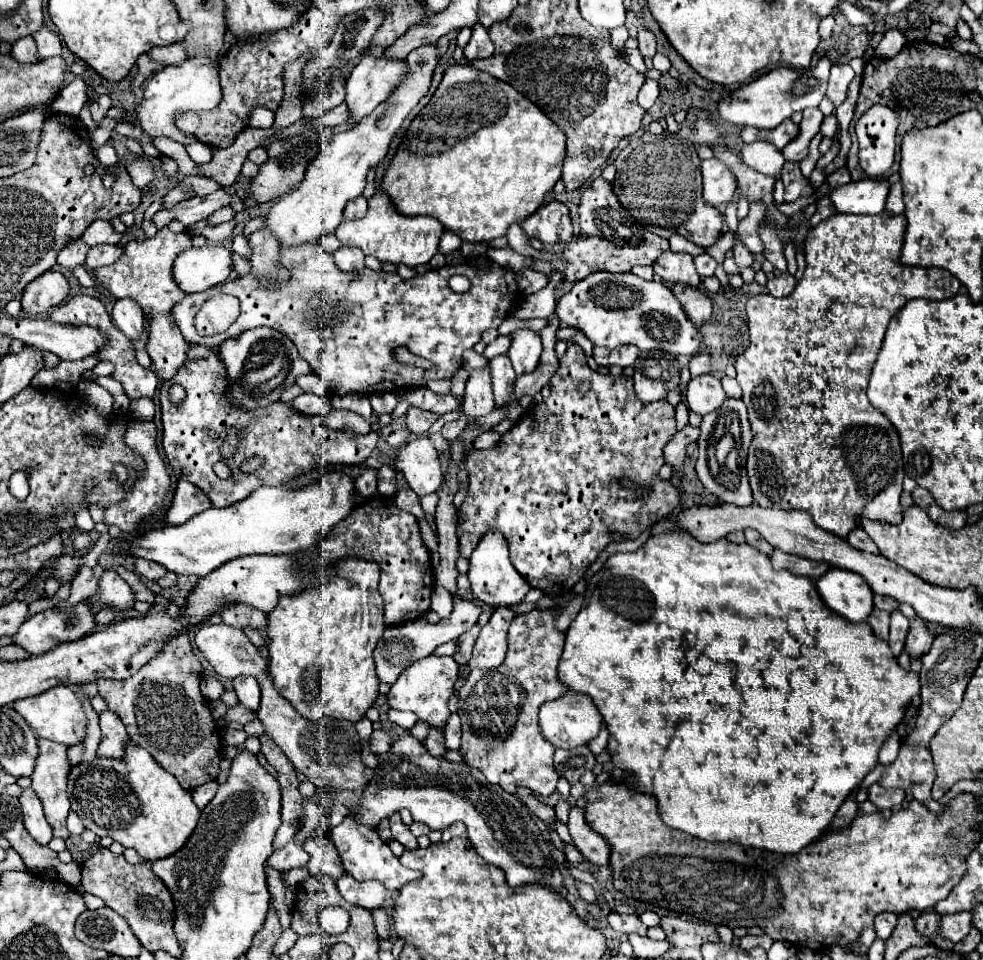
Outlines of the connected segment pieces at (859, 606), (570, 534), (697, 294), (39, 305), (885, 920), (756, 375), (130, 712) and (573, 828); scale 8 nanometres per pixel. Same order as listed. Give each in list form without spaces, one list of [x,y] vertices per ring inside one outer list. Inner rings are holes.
[[[833,567],[815,581],[815,587],[825,605],[849,621],[865,621],[873,611],[873,591],[853,571]]]
[[[575,343],[569,345],[549,387],[551,395],[523,415],[523,419],[501,437],[497,447],[487,451],[475,449],[467,455],[469,489],[459,507],[457,537],[459,555],[469,559],[485,533],[499,531],[507,541],[513,567],[531,583],[531,587],[543,589],[549,597],[563,597],[581,577],[585,577],[585,571],[597,555],[613,543],[609,537],[611,531],[621,531],[629,535],[629,539],[635,539],[679,505],[679,489],[657,475],[665,463],[663,447],[677,429],[675,409],[667,401],[639,403],[639,399],[635,399],[631,377],[593,371],[587,365],[583,349]],[[621,479],[651,485],[653,491],[645,499],[635,499],[633,493],[621,485]]]
[[[673,285],[673,293],[683,303],[683,309],[695,321],[695,325],[703,325],[711,317],[711,297],[695,287],[689,285]]]
[[[47,271],[29,283],[23,291],[21,305],[27,315],[45,315],[51,307],[63,303],[69,295],[69,283],[61,271]]]
[[[879,913],[879,915],[875,917],[877,937],[883,939],[883,941],[887,941],[887,939],[891,937],[895,925],[897,925],[897,915],[895,915],[895,913]]]
[[[837,213],[837,215],[831,215],[829,219],[821,221],[815,229],[811,229],[807,239],[805,239],[807,267],[805,267],[801,281],[793,289],[793,293],[789,297],[783,297],[783,299],[777,299],[777,297],[765,293],[765,295],[755,295],[747,301],[749,347],[737,357],[735,367],[737,367],[737,383],[743,389],[743,401],[745,401],[747,411],[749,411],[749,423],[751,423],[751,433],[753,433],[753,441],[751,441],[749,455],[747,455],[747,475],[749,475],[753,499],[757,505],[769,507],[769,509],[803,509],[803,511],[813,515],[813,519],[815,519],[815,523],[819,523],[819,527],[835,533],[841,539],[847,539],[847,535],[859,527],[859,517],[867,517],[873,521],[889,521],[893,525],[901,523],[901,519],[903,519],[903,507],[899,505],[899,497],[903,491],[901,481],[903,481],[905,473],[903,473],[899,435],[897,435],[897,429],[891,425],[891,421],[869,403],[867,393],[865,393],[867,383],[869,383],[869,373],[877,361],[887,325],[903,309],[903,305],[911,299],[923,297],[923,299],[931,299],[931,301],[943,301],[943,299],[955,297],[961,291],[961,283],[943,269],[907,267],[899,261],[903,239],[905,239],[905,227],[907,227],[905,215],[893,215],[893,213],[879,213],[879,215]]]
[[[183,633],[183,635],[179,635],[179,637],[175,637],[175,639],[173,639],[173,641],[171,641],[171,643],[167,643],[167,649],[165,649],[165,651],[161,651],[161,653],[159,653],[159,655],[157,655],[157,657],[153,657],[153,659],[151,659],[151,661],[149,661],[149,663],[147,663],[147,665],[143,665],[143,667],[141,667],[141,669],[139,669],[139,671],[137,671],[137,673],[135,673],[135,675],[131,675],[131,677],[129,677],[129,679],[125,679],[125,681],[113,681],[113,679],[99,679],[99,681],[97,681],[97,685],[99,685],[99,695],[101,695],[101,697],[103,697],[103,699],[105,699],[105,701],[107,701],[107,709],[109,709],[109,711],[113,711],[113,713],[115,713],[115,715],[117,715],[117,717],[119,717],[119,719],[121,719],[121,721],[123,721],[123,725],[125,725],[125,727],[127,727],[127,733],[129,733],[129,737],[131,737],[131,741],[133,741],[133,743],[135,743],[135,745],[139,745],[139,747],[143,747],[143,749],[145,749],[145,751],[149,751],[149,755],[151,755],[151,757],[153,757],[153,759],[155,759],[155,761],[157,761],[157,763],[159,763],[159,765],[161,765],[161,767],[163,767],[163,769],[165,769],[165,771],[169,771],[169,773],[171,773],[171,775],[175,775],[175,777],[177,777],[177,781],[179,781],[179,785],[181,785],[181,787],[183,787],[183,789],[187,789],[187,791],[193,791],[193,789],[195,789],[195,787],[199,787],[199,785],[203,785],[203,783],[207,783],[207,781],[215,781],[215,779],[217,779],[217,775],[219,775],[219,761],[221,761],[221,757],[223,757],[223,743],[221,743],[221,735],[217,735],[217,733],[219,733],[219,725],[217,725],[217,721],[215,721],[215,719],[213,719],[213,717],[211,717],[211,709],[209,709],[209,703],[207,703],[207,699],[205,699],[205,697],[203,697],[203,695],[201,695],[201,691],[199,691],[199,683],[201,683],[201,677],[203,677],[203,667],[201,667],[201,663],[199,663],[199,659],[197,659],[197,657],[195,657],[195,653],[193,653],[193,647],[191,647],[191,643],[189,643],[189,637],[187,637],[187,635],[185,635],[185,633]],[[173,701],[177,701],[177,705],[179,705],[179,707],[177,707],[177,709],[179,709],[179,713],[177,713],[177,715],[175,715],[175,717],[169,717],[169,715],[171,715],[171,713],[165,713],[165,711],[171,711],[171,709],[169,709],[169,707],[171,707],[171,703],[173,703]]]
[[[573,805],[569,811],[569,835],[575,843],[575,847],[581,851],[581,855],[595,863],[595,865],[607,865],[607,845],[587,827],[587,821],[583,819],[583,809]]]

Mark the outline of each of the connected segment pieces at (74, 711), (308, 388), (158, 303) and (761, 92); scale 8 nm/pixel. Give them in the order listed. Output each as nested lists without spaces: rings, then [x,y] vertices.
[[[67,685],[53,687],[51,691],[45,691],[45,693],[35,695],[35,697],[19,699],[19,701],[13,703],[13,707],[17,709],[17,713],[21,717],[25,717],[25,721],[31,725],[31,729],[37,733],[37,737],[61,743],[65,747],[81,743],[87,737],[85,709],[83,709],[79,697]]]
[[[309,373],[309,375],[301,375],[297,379],[297,385],[305,391],[305,393],[315,393],[315,395],[327,395],[327,389],[323,385],[323,381],[315,375],[315,373]]]
[[[161,229],[157,237],[145,239],[145,241],[129,241],[123,249],[123,255],[109,267],[95,269],[95,279],[99,285],[103,285],[115,299],[131,297],[141,307],[143,313],[151,315],[151,339],[147,343],[149,357],[153,361],[153,369],[161,379],[171,379],[175,371],[185,363],[189,343],[175,331],[175,323],[171,323],[171,307],[183,299],[183,291],[179,291],[177,283],[171,279],[171,265],[175,257],[191,247],[191,235],[185,233],[173,233],[171,229]]]
[[[827,57],[819,59],[815,69],[805,71],[803,75],[797,75],[797,71],[789,67],[775,67],[769,73],[761,75],[759,79],[741,85],[735,89],[727,99],[721,99],[717,103],[719,117],[727,123],[741,125],[741,127],[757,127],[757,129],[775,129],[781,121],[789,119],[791,113],[803,111],[807,107],[817,107],[827,91],[827,79],[829,79],[831,61]]]

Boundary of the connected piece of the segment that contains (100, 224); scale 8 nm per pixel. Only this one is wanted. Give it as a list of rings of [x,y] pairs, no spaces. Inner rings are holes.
[[[97,219],[83,233],[83,241],[87,245],[91,245],[91,247],[101,245],[101,243],[119,243],[121,241],[121,233],[117,233],[109,221]]]

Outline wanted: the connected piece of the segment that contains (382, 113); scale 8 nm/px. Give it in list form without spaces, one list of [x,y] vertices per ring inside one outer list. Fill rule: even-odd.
[[[427,43],[413,49],[407,55],[409,75],[363,123],[343,133],[334,134],[330,129],[320,132],[317,143],[321,151],[309,163],[305,179],[295,191],[277,201],[267,215],[267,229],[277,237],[281,245],[293,247],[301,243],[319,243],[325,233],[333,233],[337,229],[337,225],[343,221],[345,203],[363,193],[369,169],[375,169],[387,157],[389,143],[395,137],[397,129],[403,125],[405,117],[415,109],[415,105],[427,95],[437,61],[439,59],[435,43]]]

